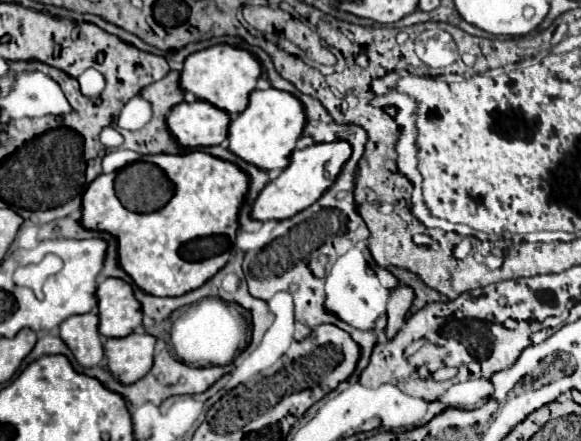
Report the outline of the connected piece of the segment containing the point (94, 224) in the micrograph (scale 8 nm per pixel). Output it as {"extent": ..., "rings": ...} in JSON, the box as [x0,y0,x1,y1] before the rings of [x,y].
{"extent":[81,150,247,296],"rings":[[[201,150],[175,156],[155,154],[149,156],[149,160],[161,166],[161,170],[169,178],[169,186],[173,186],[173,194],[169,194],[169,202],[161,210],[149,214],[125,210],[113,190],[115,174],[101,174],[89,184],[87,192],[83,194],[81,226],[87,230],[107,232],[117,240],[117,262],[143,292],[153,296],[181,296],[203,286],[231,258],[231,246],[237,236],[237,214],[247,192],[247,176],[235,164],[223,162]]]}

